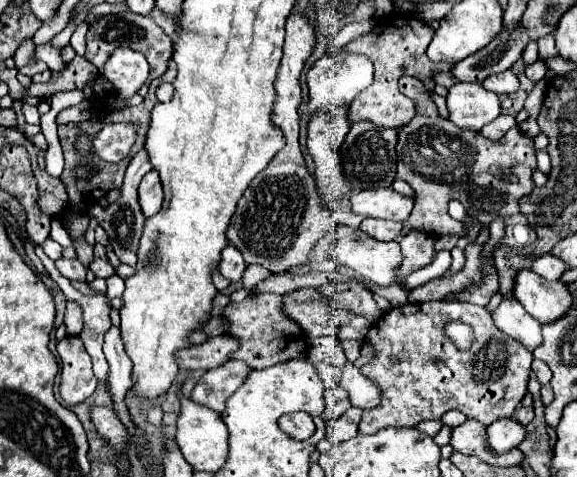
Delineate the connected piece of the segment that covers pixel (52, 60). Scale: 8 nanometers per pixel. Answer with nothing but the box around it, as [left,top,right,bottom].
[33,43,63,71]

